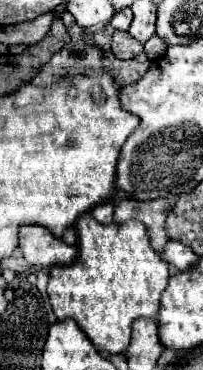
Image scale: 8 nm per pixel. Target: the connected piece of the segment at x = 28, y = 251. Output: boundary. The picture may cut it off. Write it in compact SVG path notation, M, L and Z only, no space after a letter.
M24 224L18 234L20 250L32 266L52 268L56 264L70 264L78 254L76 246L68 246L62 238L50 234L50 230L40 224Z

